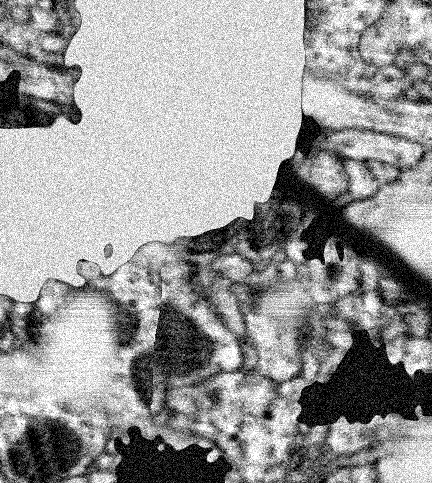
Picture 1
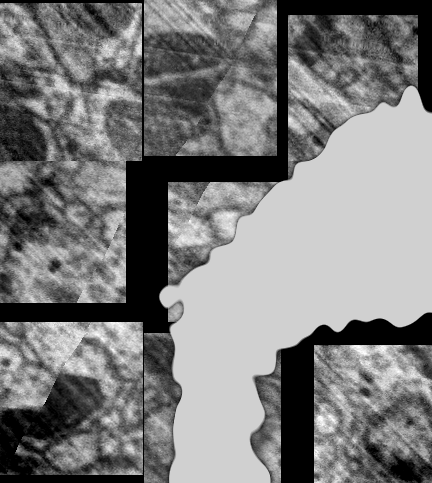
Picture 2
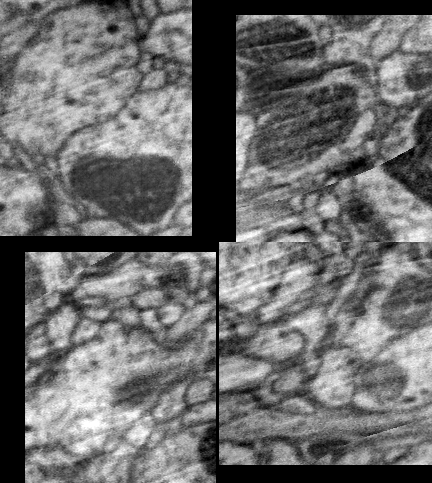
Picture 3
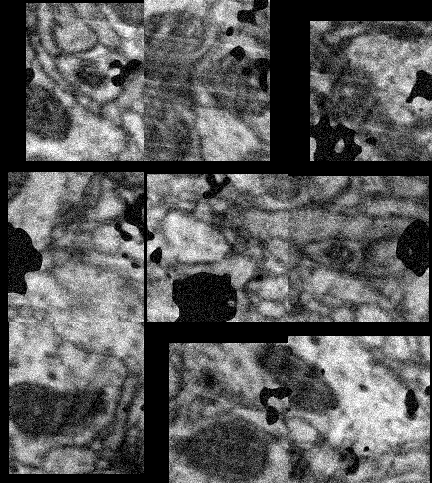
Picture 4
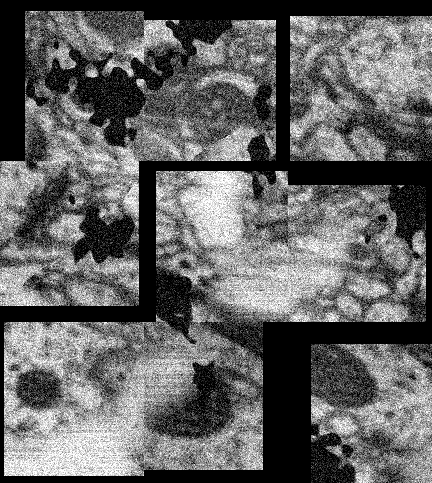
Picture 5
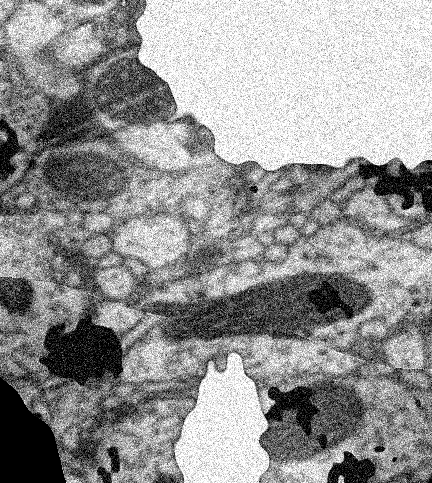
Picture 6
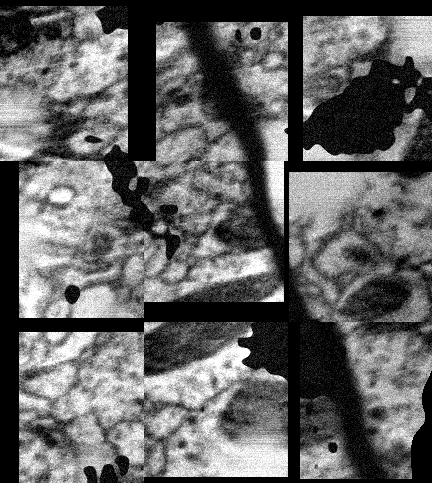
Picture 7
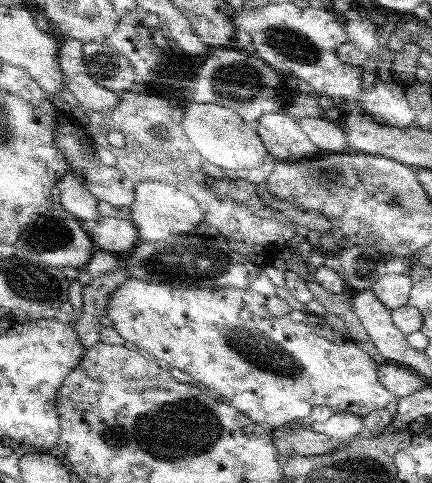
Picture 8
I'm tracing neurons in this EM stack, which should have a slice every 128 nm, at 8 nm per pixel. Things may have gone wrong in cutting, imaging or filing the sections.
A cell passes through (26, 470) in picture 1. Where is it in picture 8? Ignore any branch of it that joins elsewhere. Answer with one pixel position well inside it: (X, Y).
(13, 386)

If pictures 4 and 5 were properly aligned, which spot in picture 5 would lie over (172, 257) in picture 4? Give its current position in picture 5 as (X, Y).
(197, 240)

